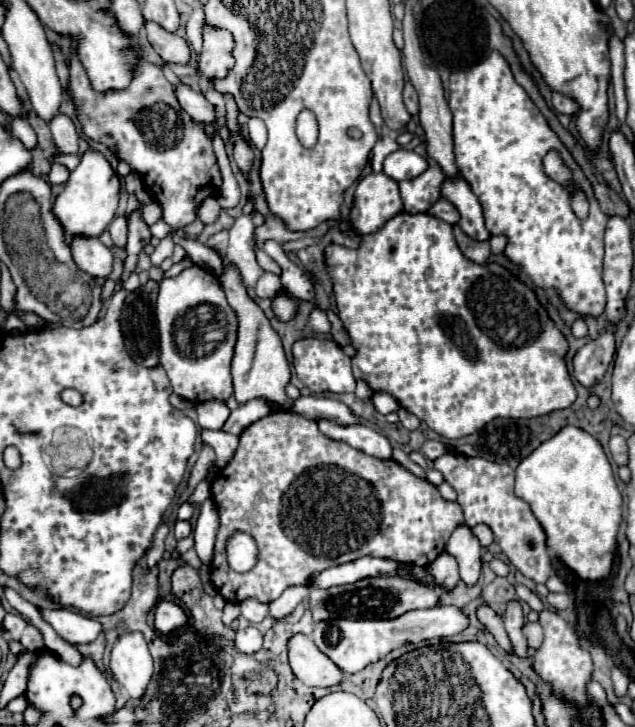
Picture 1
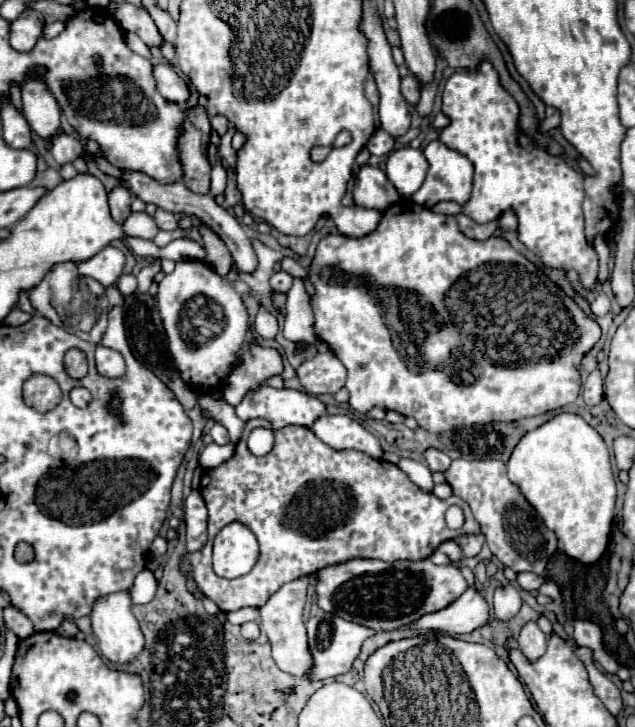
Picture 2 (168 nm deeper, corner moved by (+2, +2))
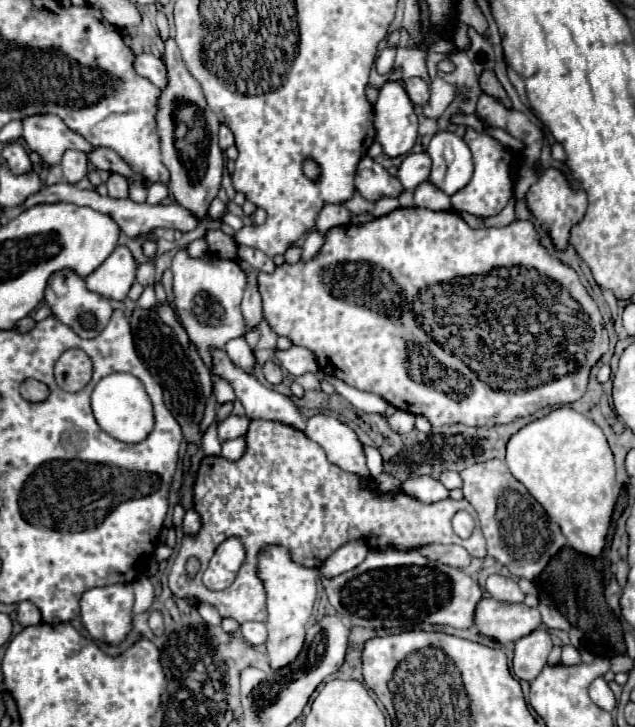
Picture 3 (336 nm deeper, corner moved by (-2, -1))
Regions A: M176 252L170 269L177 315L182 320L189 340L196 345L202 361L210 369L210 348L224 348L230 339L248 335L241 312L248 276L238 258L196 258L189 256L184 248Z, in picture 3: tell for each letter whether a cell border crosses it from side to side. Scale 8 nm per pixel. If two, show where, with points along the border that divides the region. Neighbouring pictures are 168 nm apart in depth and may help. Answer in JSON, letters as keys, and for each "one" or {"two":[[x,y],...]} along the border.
{"A":"one"}

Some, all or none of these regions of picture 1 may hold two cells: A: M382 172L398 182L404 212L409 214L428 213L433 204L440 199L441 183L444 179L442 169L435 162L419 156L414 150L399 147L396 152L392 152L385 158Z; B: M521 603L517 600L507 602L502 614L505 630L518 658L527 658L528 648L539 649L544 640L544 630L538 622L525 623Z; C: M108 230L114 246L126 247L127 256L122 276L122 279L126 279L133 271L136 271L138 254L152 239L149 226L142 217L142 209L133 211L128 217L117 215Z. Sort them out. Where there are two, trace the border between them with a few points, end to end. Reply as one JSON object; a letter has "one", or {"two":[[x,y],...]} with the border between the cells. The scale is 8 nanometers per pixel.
{"A":{"two":[[431,162],[426,169],[415,177],[398,182]]},"B":{"two":[[526,623],[521,630],[524,633],[528,647]]},"C":{"two":[[127,217],[127,232],[126,246]]}}

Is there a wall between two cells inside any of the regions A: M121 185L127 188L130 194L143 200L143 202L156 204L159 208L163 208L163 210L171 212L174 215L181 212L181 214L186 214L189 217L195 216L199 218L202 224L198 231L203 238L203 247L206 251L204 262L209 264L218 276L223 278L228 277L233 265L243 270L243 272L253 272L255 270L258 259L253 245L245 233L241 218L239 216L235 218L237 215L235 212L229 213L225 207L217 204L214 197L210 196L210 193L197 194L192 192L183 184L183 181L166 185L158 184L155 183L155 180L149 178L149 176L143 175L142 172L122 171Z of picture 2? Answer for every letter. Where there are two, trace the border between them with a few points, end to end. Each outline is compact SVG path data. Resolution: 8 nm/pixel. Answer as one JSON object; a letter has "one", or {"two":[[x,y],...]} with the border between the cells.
{"A":{"two":[[201,224],[205,224],[222,241],[230,253],[234,264]]}}

